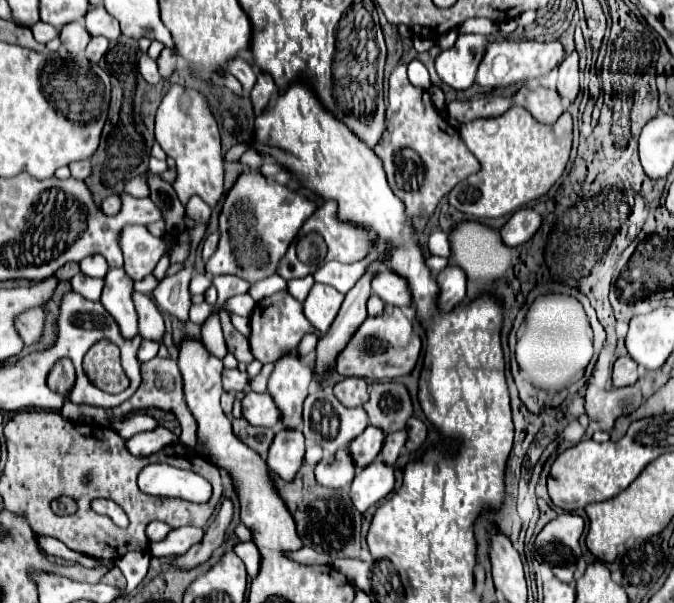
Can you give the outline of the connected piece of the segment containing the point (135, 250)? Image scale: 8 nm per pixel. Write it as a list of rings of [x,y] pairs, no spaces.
[[[127,225],[121,231],[119,245],[125,259],[123,269],[133,281],[141,281],[143,277],[151,275],[153,267],[167,249],[167,243],[153,237],[143,225]]]

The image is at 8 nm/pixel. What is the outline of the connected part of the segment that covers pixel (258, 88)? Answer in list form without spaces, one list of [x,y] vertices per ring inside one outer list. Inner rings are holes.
[[[257,71],[257,83],[251,91],[251,101],[255,107],[255,113],[259,115],[271,101],[271,95],[277,93],[277,85],[273,85],[273,79],[267,73]]]

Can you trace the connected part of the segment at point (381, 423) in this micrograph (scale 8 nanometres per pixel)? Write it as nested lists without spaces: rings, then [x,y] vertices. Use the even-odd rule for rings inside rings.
[[[373,383],[369,401],[363,407],[369,415],[369,423],[383,429],[387,435],[405,429],[413,415],[411,395],[401,383]]]

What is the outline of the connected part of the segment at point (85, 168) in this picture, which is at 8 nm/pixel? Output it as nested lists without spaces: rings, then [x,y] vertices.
[[[85,159],[85,161],[71,163],[69,169],[71,169],[71,175],[73,175],[75,179],[85,179],[85,177],[89,177],[89,173],[91,173],[91,161]]]

